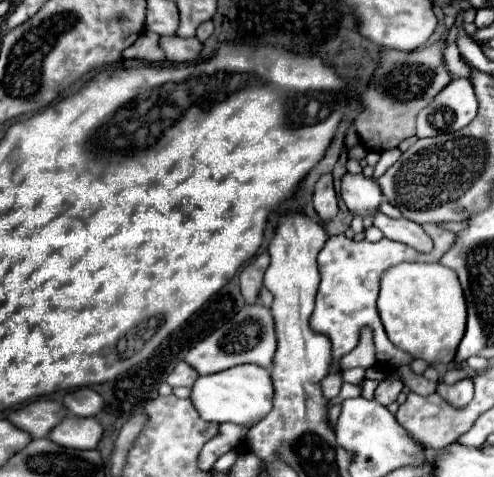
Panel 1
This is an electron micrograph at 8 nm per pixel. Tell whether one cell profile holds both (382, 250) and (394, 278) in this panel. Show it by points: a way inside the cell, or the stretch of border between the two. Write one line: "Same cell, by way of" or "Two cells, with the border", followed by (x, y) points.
Two cells, with the border (386, 332), (377, 309), (382, 272), (404, 262), (430, 263), (440, 261)

